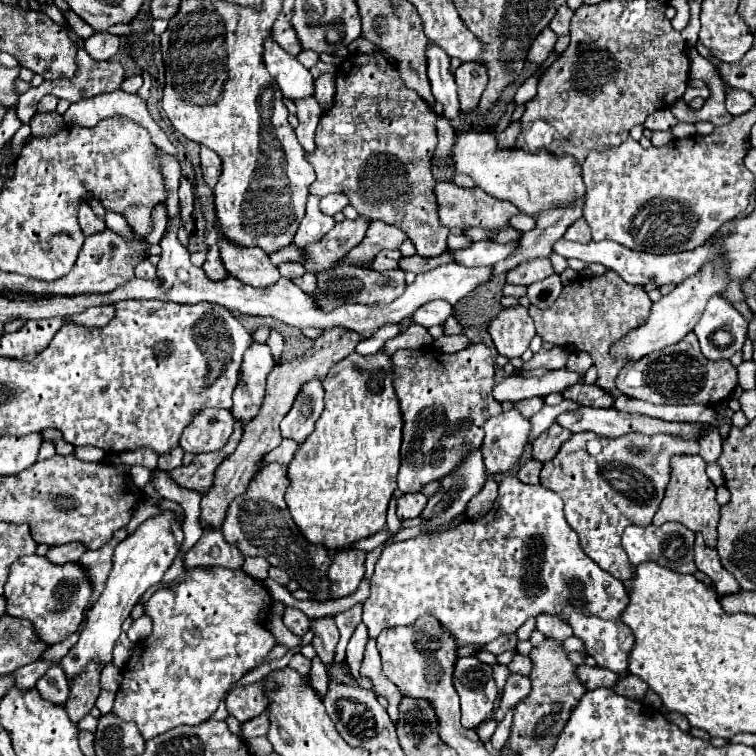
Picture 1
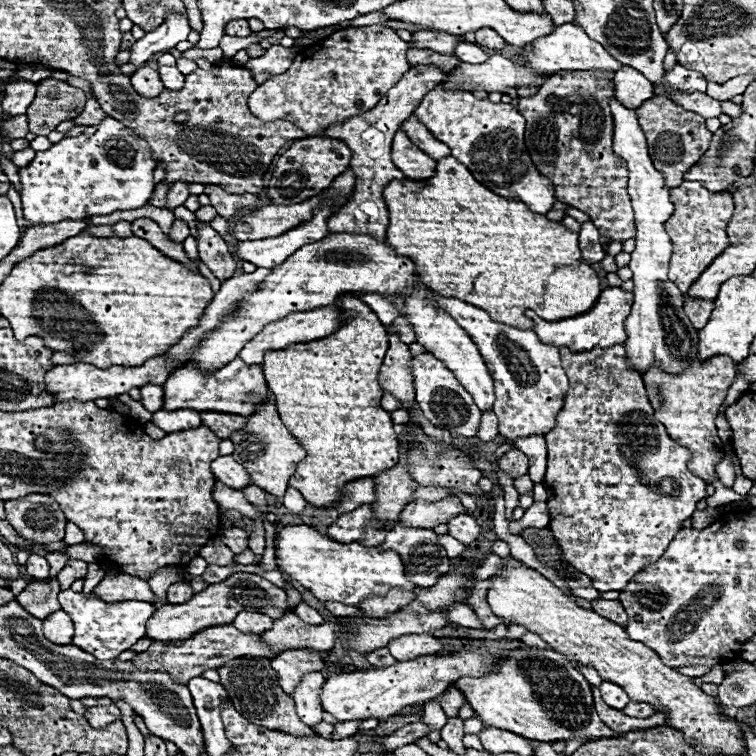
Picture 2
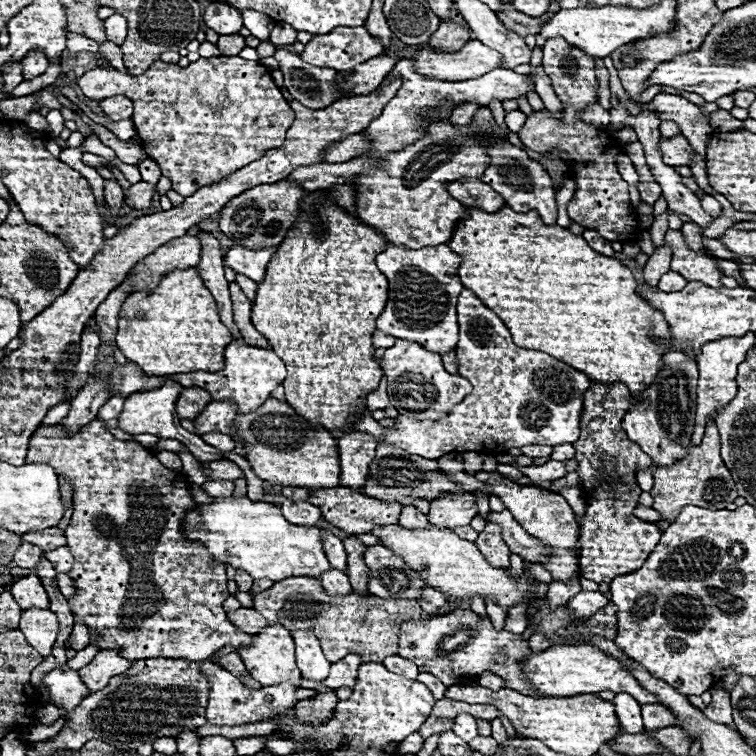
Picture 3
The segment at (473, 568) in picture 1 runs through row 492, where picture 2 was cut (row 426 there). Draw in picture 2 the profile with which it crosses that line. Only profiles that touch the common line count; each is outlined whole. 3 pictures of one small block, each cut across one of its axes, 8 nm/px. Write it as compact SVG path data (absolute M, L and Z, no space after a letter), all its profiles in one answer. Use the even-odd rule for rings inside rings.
M438 296L436 302L446 308L446 312L450 312L454 320L470 334L484 356L488 372L494 380L496 400L492 410L498 416L500 434L508 440L516 440L536 434L546 436L546 432L556 428L556 416L564 406L566 392L570 390L564 368L560 366L558 348L552 344L542 344L534 330L518 330L490 320L490 316L482 308L474 308L474 304L444 296Z

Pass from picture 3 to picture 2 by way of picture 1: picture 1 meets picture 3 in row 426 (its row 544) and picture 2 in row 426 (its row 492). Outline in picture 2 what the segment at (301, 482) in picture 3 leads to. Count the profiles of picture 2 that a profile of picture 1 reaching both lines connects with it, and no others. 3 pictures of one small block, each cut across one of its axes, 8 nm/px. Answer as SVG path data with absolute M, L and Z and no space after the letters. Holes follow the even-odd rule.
M266 400L266 404L262 404L262 408L258 408L258 412L254 412L254 416L250 416L246 426L242 430L234 432L230 436L230 440L234 442L234 454L232 456L234 456L234 460L238 460L248 470L250 480L258 488L266 490L268 494L282 498L286 492L288 480L294 474L296 464L304 458L304 450L298 444L298 440L294 440L294 436L282 424L274 402Z

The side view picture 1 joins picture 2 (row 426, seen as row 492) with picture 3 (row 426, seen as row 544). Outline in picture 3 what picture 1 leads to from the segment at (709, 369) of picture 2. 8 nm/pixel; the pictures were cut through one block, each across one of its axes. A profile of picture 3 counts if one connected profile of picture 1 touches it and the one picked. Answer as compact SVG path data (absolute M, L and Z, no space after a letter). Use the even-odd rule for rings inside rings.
M708 422L706 436L700 446L690 446L688 458L674 464L674 468L656 468L654 486L650 490L654 504L652 508L660 512L660 520L674 522L680 508L686 504L702 504L702 508L726 508L736 500L734 480L720 458L720 434L714 422Z

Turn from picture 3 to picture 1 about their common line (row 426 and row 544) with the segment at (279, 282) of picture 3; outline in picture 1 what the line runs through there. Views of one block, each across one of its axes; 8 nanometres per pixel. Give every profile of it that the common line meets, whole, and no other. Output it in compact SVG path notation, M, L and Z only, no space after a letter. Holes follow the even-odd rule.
M380 348L374 356L350 354L338 362L322 380L326 408L316 422L314 432L298 448L288 466L290 486L286 492L288 510L298 524L300 532L312 544L322 544L328 550L352 546L356 540L368 538L386 526L386 510L392 494L396 492L396 474L400 468L400 442L402 442L402 414L398 396L394 392L394 366L392 356Z

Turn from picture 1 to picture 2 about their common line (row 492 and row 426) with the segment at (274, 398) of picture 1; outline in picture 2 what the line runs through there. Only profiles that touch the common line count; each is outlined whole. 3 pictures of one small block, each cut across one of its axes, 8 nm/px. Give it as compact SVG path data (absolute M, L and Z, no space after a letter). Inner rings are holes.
M202 412L200 418L202 418L202 424L206 424L208 428L214 428L214 432L222 436L222 440L230 438L232 432L242 430L242 426L246 424L246 418L226 414L226 412Z

